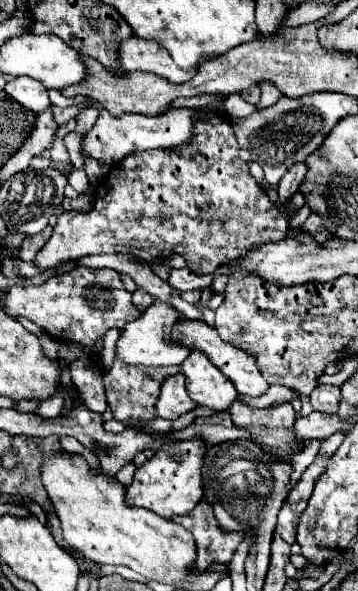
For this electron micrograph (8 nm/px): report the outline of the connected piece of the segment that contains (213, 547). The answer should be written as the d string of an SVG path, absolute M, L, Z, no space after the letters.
M205 498L189 514L175 516L171 520L181 524L195 538L197 560L193 570L197 574L205 572L211 564L229 564L233 552L245 538L243 532L223 532L211 510L211 504Z

